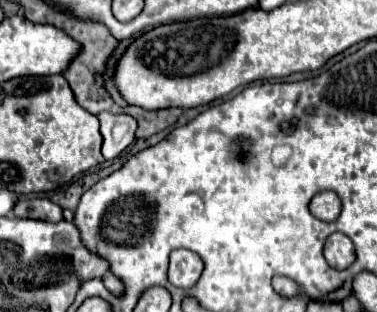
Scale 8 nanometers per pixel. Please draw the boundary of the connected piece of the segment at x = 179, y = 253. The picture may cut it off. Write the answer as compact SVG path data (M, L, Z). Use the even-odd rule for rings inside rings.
M174 250L170 254L170 270L168 278L178 288L190 288L198 282L200 270L204 264L200 262L200 256L190 250Z

